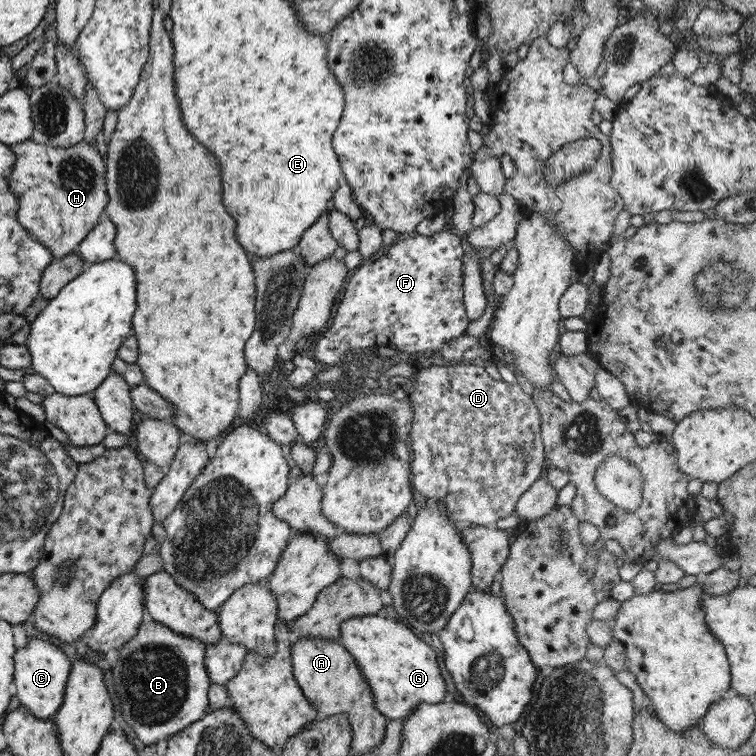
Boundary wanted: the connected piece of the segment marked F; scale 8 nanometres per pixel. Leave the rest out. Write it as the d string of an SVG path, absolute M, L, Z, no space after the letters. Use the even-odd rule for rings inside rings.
M449 230L436 232L429 236L425 235L402 235L396 239L395 243L391 243L386 249L378 253L374 258L369 258L368 262L362 262L355 273L353 272L351 278L347 280L344 284L343 298L341 302L337 304L335 308L335 316L331 320L331 324L328 325L325 334L321 334L319 338L314 338L307 342L302 348L302 352L306 349L311 350L311 356L322 362L322 364L327 368L329 366L335 366L340 364L340 360L346 358L345 354L349 353L349 350L358 350L365 348L373 348L375 346L388 345L395 348L396 350L403 350L409 353L425 352L427 357L439 351L441 344L447 343L455 338L459 338L465 334L465 329L467 328L468 318L465 314L465 308L462 300L462 284L463 284L463 264L462 258L464 256L466 248L461 245L461 237L458 238L457 235L453 235Z

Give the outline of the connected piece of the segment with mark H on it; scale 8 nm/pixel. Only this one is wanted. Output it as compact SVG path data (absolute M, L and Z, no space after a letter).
M27 139L9 145L14 154L14 163L8 176L8 189L18 202L16 210L17 222L34 239L50 250L54 260L69 255L76 250L82 238L97 224L98 218L104 213L109 202L105 188L106 163L96 147L91 143L79 142L61 147L51 146Z

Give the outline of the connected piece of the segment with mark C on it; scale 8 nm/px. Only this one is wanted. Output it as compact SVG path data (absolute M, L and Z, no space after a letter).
M30 638L23 647L14 651L12 657L12 682L15 684L19 704L38 719L50 719L63 700L64 686L71 666L67 655L46 639Z

